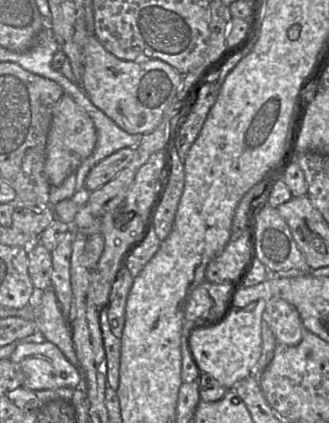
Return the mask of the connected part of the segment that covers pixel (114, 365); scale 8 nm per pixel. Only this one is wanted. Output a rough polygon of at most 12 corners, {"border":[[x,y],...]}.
{"border":[[108,309],[100,310],[107,384],[117,391],[121,340],[110,328]]}

